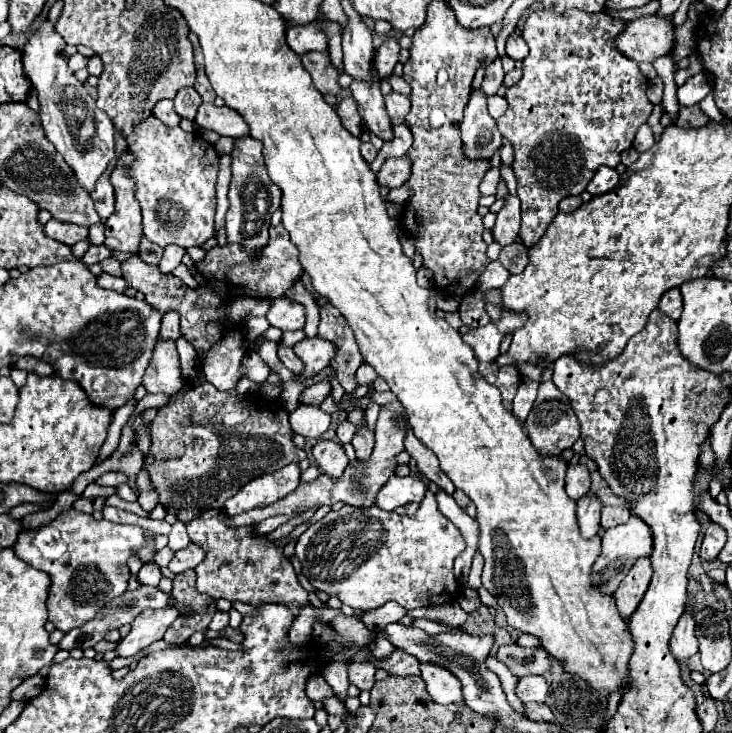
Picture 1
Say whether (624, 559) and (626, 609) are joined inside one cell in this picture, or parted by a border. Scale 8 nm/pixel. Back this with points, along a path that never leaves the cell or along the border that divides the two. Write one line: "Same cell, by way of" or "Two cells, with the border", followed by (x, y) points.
Two cells, with the border (613, 594), (620, 586), (620, 583), (626, 578), (626, 575), (630, 572), (636, 561), (641, 560), (641, 558), (650, 558)

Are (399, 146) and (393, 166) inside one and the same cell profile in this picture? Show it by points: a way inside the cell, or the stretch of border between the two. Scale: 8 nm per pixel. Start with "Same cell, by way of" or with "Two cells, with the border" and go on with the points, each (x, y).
Two cells, with the border (375, 170), (378, 170), (379, 166), (383, 165), (383, 162), (386, 160), (386, 157), (402, 157), (402, 155), (408, 154)

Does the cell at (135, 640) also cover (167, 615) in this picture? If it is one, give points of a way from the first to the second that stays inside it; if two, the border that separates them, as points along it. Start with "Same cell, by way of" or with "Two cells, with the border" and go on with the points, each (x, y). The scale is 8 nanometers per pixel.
Same cell, by way of (150, 628)

